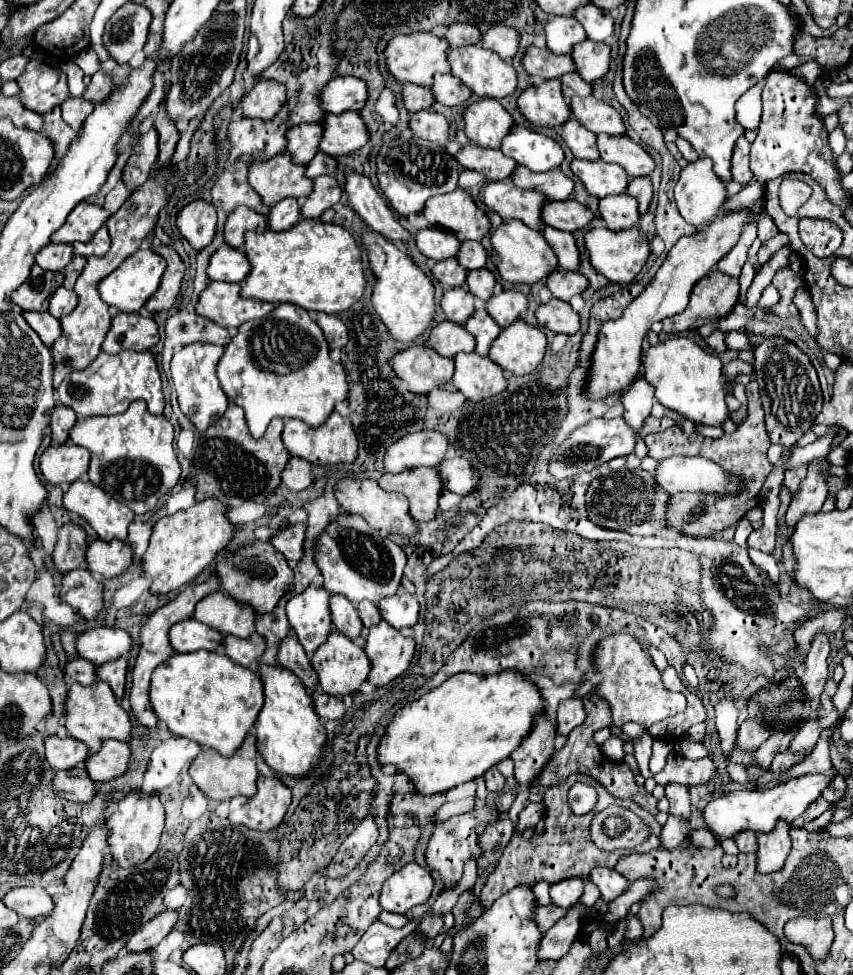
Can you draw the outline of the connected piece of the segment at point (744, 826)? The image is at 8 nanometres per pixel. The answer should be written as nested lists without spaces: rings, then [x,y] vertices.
[[[830,769],[830,771],[818,773],[818,775],[802,775],[798,779],[792,779],[788,783],[784,783],[784,785],[776,785],[774,789],[728,791],[726,795],[712,799],[704,807],[704,811],[702,811],[704,823],[706,823],[708,831],[712,831],[718,841],[734,839],[742,831],[754,831],[754,833],[772,831],[780,819],[792,823],[796,817],[800,817],[806,811],[806,807],[820,795],[820,791],[824,787],[828,787],[834,773],[836,771]]]

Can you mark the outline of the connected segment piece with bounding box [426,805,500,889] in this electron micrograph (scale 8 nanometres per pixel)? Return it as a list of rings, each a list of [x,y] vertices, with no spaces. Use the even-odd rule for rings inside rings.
[[[484,805],[480,809],[474,809],[470,813],[464,813],[464,815],[454,815],[450,817],[448,821],[440,823],[436,829],[434,829],[434,835],[430,837],[428,841],[428,847],[426,847],[426,863],[428,863],[428,869],[432,869],[434,873],[440,875],[442,879],[442,889],[452,889],[458,885],[460,877],[462,877],[462,871],[464,871],[464,863],[474,857],[476,861],[482,859],[484,855],[484,849],[480,845],[480,835],[476,833],[476,827],[486,827],[488,823],[492,821],[498,821],[500,815]]]

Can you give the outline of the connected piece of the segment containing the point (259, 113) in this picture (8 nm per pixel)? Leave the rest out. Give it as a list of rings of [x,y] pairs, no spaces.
[[[256,81],[250,91],[234,105],[248,119],[270,121],[286,103],[286,87],[274,81]]]

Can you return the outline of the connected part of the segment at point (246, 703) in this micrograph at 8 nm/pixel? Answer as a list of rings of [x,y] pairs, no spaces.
[[[194,651],[194,653],[176,653],[160,667],[154,669],[150,681],[150,705],[154,715],[168,725],[174,735],[186,735],[194,739],[200,747],[216,749],[222,755],[232,755],[242,745],[248,729],[252,729],[264,703],[262,681],[248,667],[242,667],[230,661],[222,651]]]

